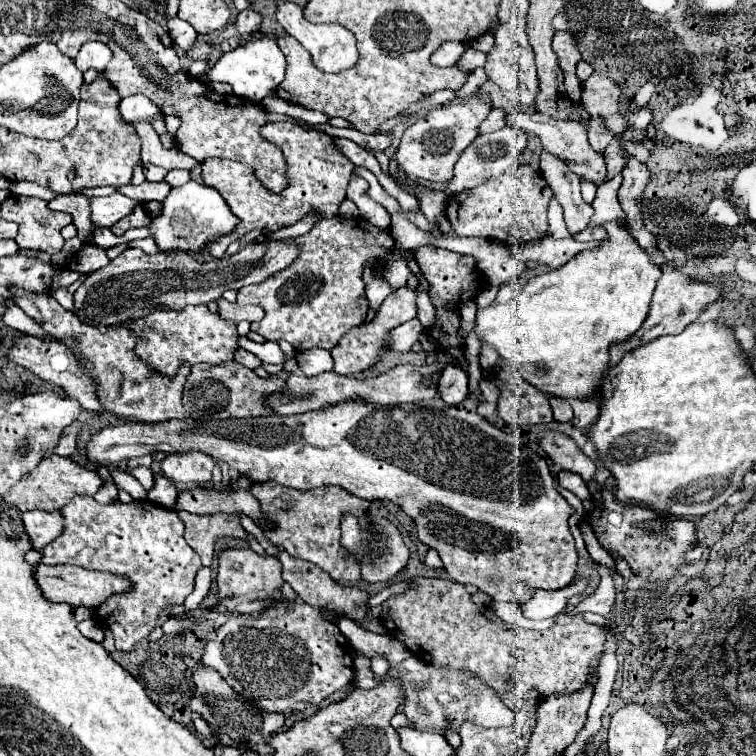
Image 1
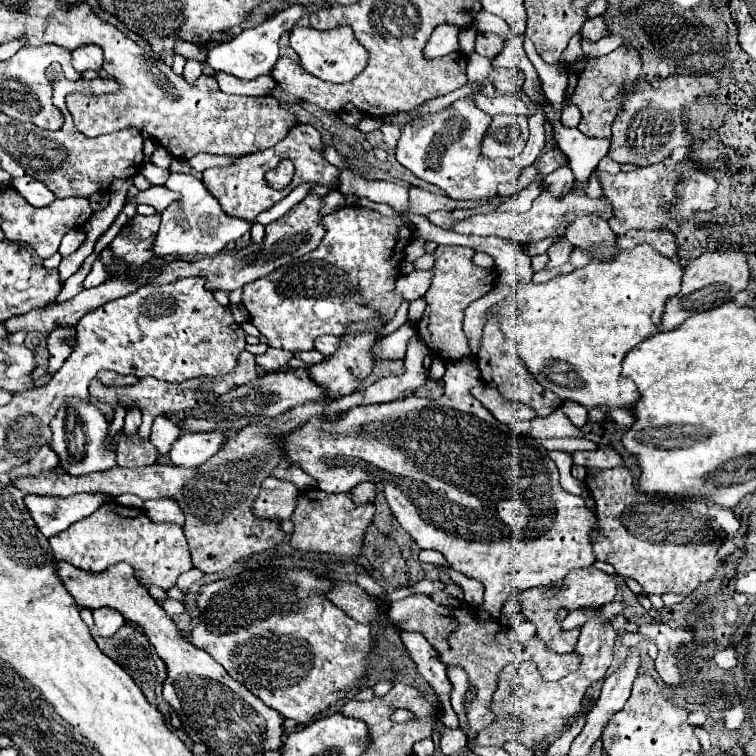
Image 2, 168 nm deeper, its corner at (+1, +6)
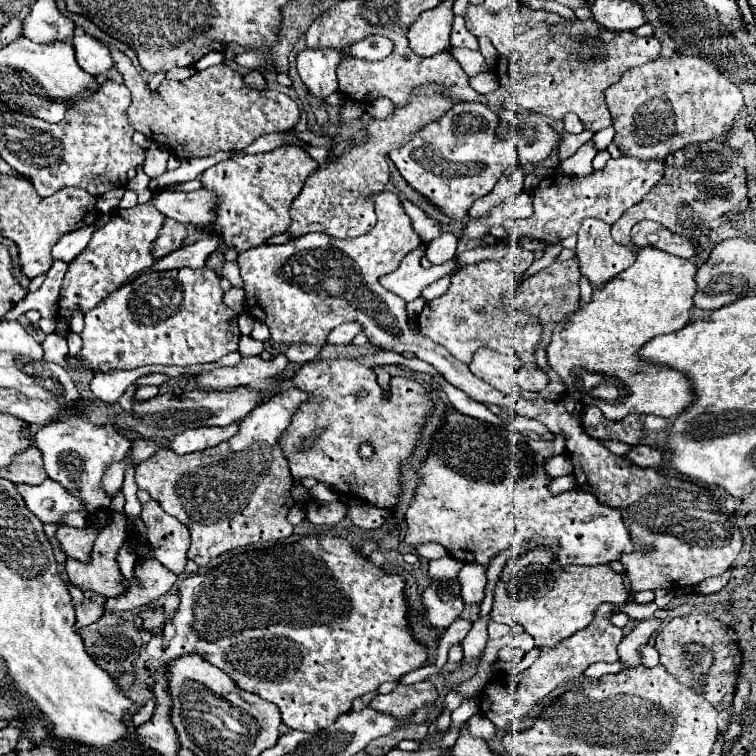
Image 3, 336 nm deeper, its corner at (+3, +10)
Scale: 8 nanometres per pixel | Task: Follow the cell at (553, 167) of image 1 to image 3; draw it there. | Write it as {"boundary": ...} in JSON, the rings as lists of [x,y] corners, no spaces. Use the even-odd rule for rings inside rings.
{"boundary":[[[598,219],[582,221],[582,227],[578,231],[576,257],[580,261],[582,275],[590,279],[594,289],[602,287],[636,259],[628,247],[612,239],[610,227]]]}

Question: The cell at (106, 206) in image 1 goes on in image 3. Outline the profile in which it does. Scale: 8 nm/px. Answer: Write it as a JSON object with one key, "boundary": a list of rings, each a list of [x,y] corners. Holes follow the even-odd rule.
{"boundary":[[[162,189],[152,197],[154,207],[164,215],[184,225],[214,225],[216,219],[216,195],[206,189],[192,193]]]}

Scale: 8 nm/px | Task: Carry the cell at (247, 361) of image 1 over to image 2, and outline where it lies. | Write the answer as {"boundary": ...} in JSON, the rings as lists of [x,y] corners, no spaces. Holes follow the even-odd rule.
{"boundary":[[[268,347],[268,351],[264,355],[258,355],[256,357],[256,363],[260,367],[264,367],[264,371],[278,371],[278,369],[284,369],[292,357],[294,355],[290,351]]]}

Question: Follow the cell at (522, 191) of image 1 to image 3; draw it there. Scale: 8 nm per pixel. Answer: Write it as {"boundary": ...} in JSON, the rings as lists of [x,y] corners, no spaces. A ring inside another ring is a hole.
{"boundary":[[[636,157],[610,159],[604,169],[594,171],[588,177],[554,175],[540,181],[534,189],[534,213],[528,219],[512,221],[510,233],[516,237],[532,237],[544,243],[560,243],[562,239],[578,233],[584,217],[596,217],[608,225],[618,221],[626,209],[636,205],[652,185],[660,181],[664,173],[664,161],[640,161]]]}

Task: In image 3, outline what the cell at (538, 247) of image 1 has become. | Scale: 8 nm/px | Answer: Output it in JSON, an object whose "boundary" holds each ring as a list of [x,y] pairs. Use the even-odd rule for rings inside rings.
{"boundary":[[[420,244],[402,259],[400,267],[394,273],[382,277],[382,285],[386,289],[394,291],[396,295],[400,295],[406,303],[414,301],[424,287],[446,277],[448,273],[456,271],[456,267],[458,267],[458,257],[454,257],[442,265],[432,265],[430,269],[424,269],[420,265],[420,259],[425,256],[426,250],[427,247]]]}

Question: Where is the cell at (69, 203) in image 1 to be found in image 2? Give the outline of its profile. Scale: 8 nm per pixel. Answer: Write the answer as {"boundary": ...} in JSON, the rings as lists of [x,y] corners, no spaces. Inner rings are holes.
{"boundary":[[[34,177],[12,179],[12,187],[18,193],[22,193],[34,207],[44,207],[44,205],[48,205],[48,203],[52,203],[56,199],[54,193],[42,181],[36,181]]]}

